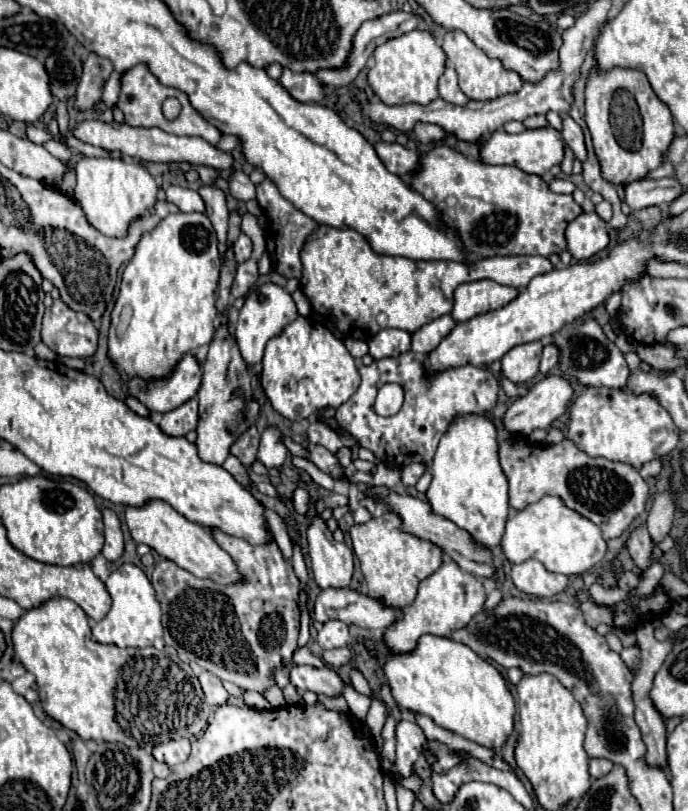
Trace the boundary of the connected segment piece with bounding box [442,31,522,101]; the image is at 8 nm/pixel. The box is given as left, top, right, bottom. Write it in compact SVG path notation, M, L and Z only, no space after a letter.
M448 31L442 43L442 51L448 57L448 63L456 69L460 77L460 89L472 99L472 101L488 101L496 99L508 93L516 93L522 87L522 79L518 73L504 69L500 59L490 59L482 49L478 49L466 33L462 31Z

